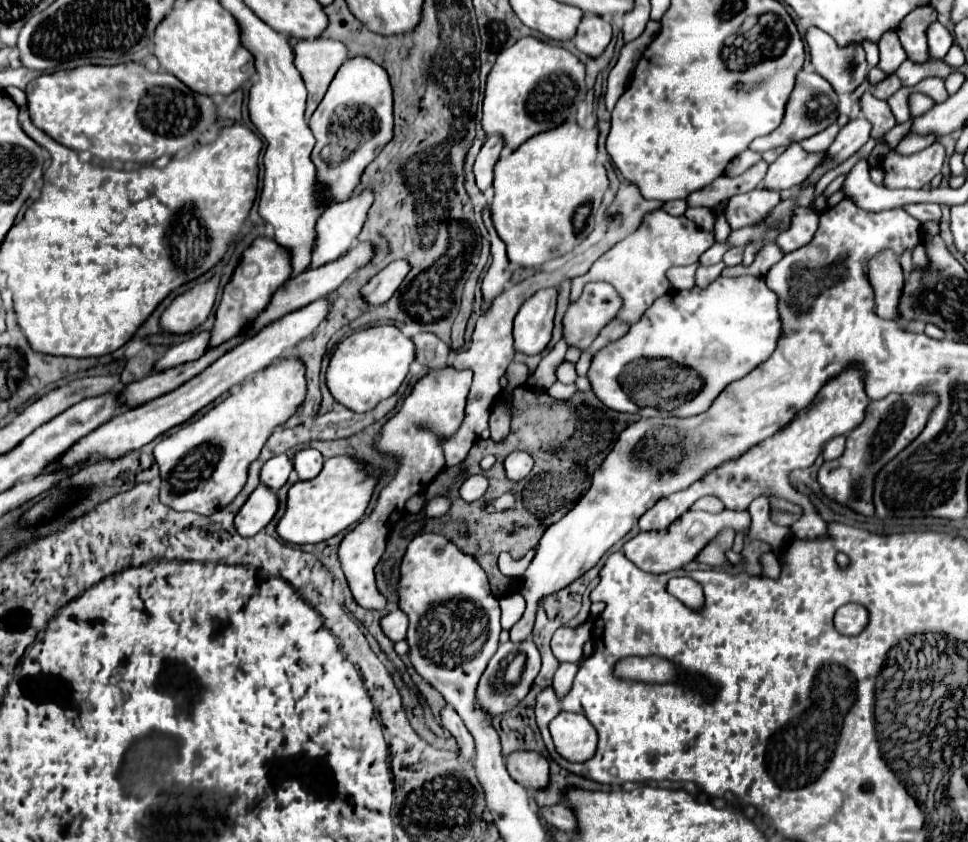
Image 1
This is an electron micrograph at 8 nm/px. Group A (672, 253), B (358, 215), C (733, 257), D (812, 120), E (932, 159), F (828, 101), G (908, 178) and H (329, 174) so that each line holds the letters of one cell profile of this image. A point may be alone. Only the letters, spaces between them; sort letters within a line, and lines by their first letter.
A
B
C
D F
E G
H

